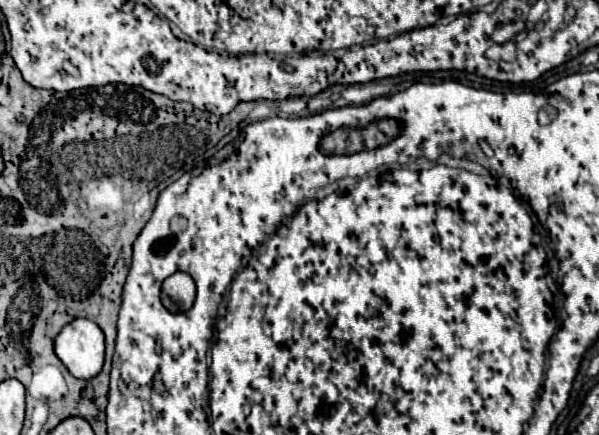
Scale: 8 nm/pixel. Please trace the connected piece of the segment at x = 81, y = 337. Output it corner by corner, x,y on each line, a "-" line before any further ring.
88,318
72,320
54,338
54,352
74,378
94,378
104,364
104,334

